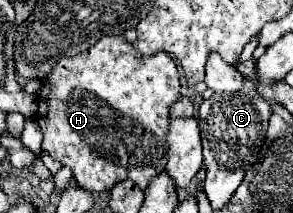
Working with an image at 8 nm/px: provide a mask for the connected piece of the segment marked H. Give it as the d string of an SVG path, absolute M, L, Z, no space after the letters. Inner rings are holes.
M103 36L95 46L91 46L87 52L81 52L77 56L71 58L61 58L55 68L49 72L49 76L45 78L41 90L37 92L37 124L41 126L43 132L43 150L47 150L55 160L59 160L63 166L69 166L73 170L73 176L77 180L77 184L89 192L109 192L115 184L119 184L121 180L133 180L143 192L147 190L147 186L151 184L153 178L157 178L161 172L165 172L165 164L167 164L167 132L169 132L169 122L171 122L171 106L179 100L179 70L177 64L173 62L171 56L167 56L167 52L157 52L153 56L141 56L129 42L125 42L125 38L121 36Z

